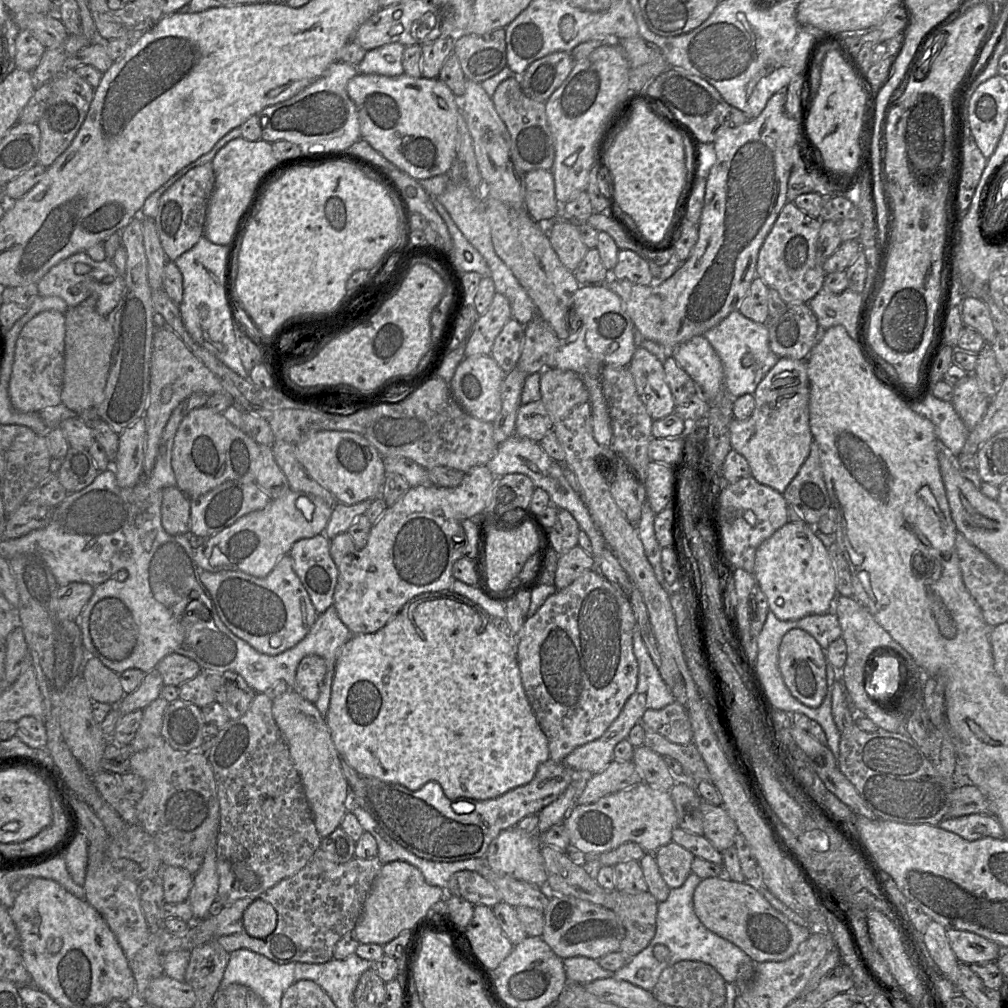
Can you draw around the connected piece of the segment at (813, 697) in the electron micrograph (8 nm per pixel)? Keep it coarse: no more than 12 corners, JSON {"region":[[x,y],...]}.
{"region":[[789,630],[778,667],[793,697],[811,708],[827,692],[826,652]]}

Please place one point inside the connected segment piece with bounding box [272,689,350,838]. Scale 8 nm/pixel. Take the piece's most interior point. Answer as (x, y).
(304, 730)

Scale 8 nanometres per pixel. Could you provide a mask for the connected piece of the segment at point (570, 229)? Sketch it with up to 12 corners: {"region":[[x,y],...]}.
{"region":[[556,219],[549,242],[574,272],[588,251],[574,221]]}

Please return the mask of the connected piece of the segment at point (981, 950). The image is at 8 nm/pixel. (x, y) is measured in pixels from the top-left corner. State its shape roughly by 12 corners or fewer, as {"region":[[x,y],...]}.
{"region":[[947,929],[959,962],[996,962],[1000,946],[976,933]]}

